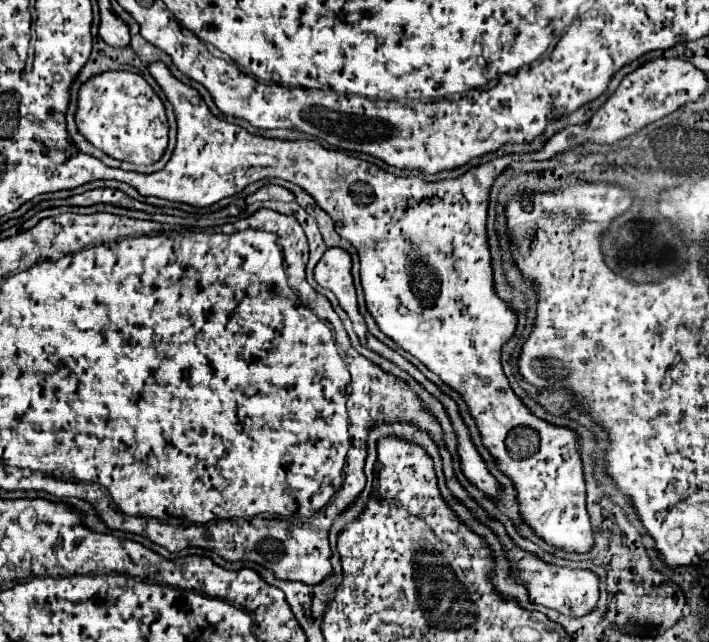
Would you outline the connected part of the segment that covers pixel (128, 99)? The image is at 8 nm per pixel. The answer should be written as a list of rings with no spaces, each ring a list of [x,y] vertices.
[[[107,71],[89,79],[79,91],[79,109],[75,121],[79,133],[89,143],[119,161],[153,165],[167,149],[169,125],[163,101],[141,75],[131,71]]]

